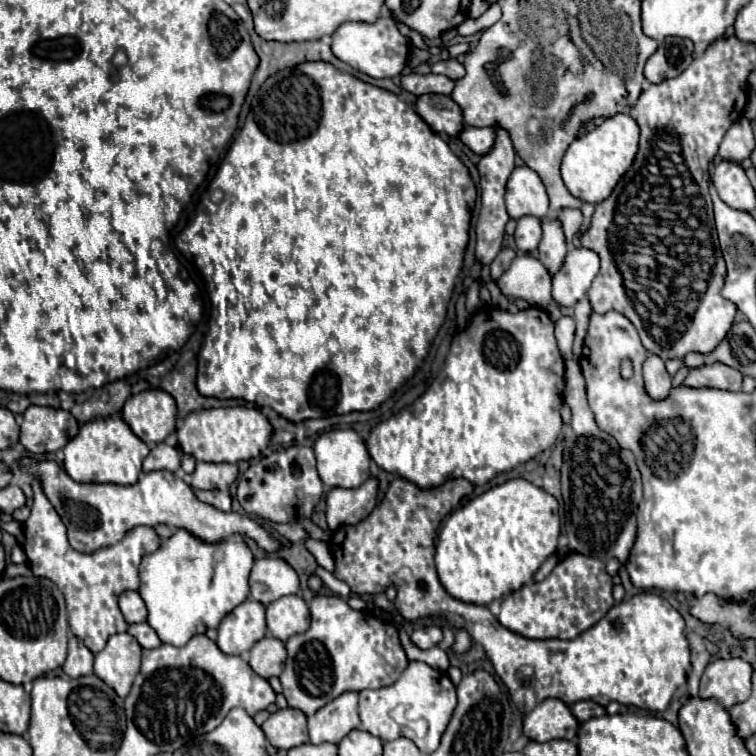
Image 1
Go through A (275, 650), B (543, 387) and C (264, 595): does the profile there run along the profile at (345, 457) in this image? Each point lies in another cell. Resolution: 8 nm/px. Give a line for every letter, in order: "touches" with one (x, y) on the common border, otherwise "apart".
A: apart
B: touches (368, 452)
C: apart

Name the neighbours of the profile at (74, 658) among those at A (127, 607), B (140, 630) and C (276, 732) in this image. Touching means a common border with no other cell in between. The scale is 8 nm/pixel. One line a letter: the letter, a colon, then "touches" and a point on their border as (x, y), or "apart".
A: apart
B: apart
C: apart

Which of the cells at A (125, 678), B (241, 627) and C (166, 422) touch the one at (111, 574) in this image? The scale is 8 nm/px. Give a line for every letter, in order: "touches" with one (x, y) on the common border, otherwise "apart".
A: touches (108, 638)
B: apart
C: apart

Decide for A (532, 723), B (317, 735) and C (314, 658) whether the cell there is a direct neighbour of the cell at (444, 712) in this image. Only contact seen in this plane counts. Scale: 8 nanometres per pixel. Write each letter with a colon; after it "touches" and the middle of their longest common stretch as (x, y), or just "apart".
A: apart
B: touches (358, 710)
C: touches (387, 685)

